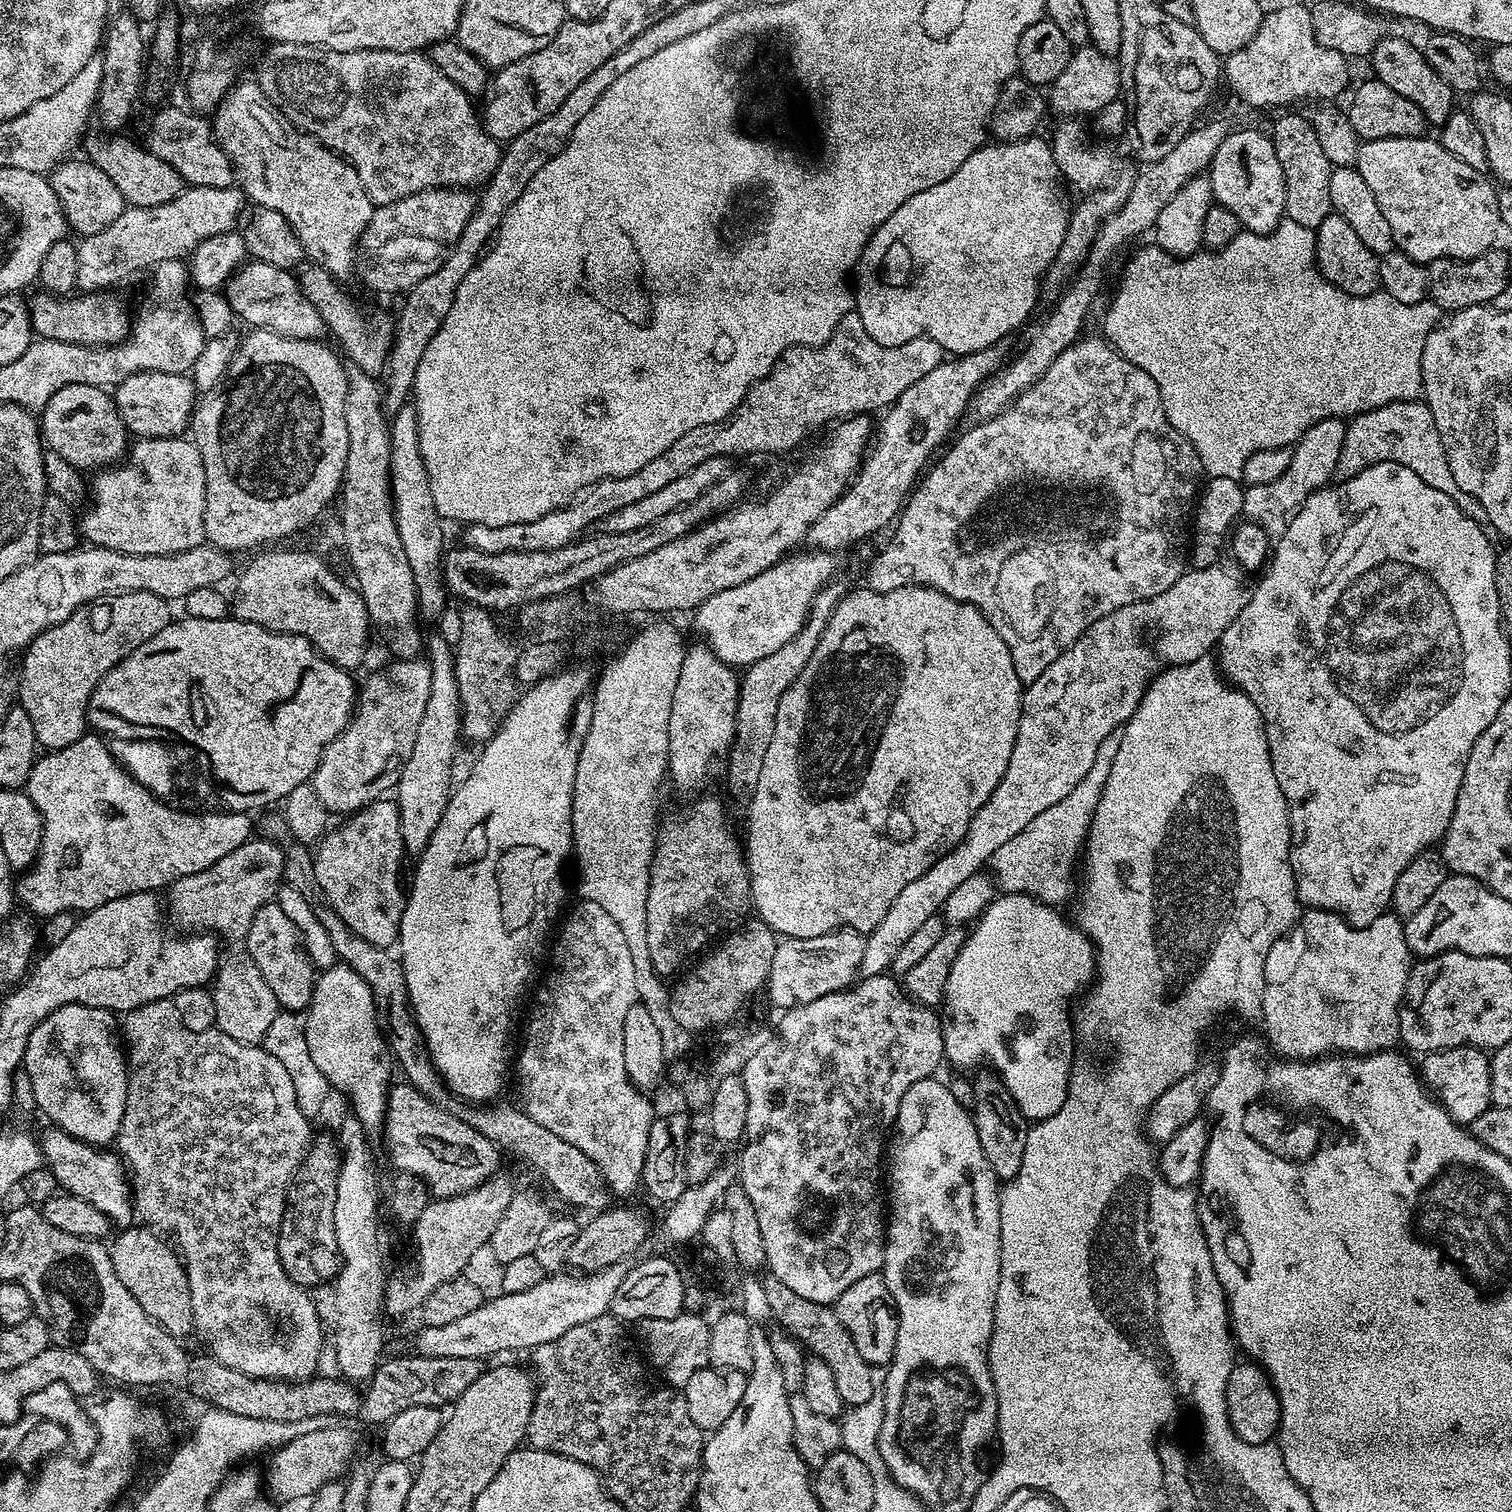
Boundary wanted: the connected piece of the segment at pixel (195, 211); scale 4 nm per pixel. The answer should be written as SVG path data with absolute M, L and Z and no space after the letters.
M233 186L226 189L210 189L199 187L185 187L170 202L162 202L162 206L150 206L149 208L125 207L118 218L106 230L98 230L98 234L85 236L76 244L78 254L78 270L76 271L76 288L84 292L108 290L119 282L123 276L136 272L139 268L147 269L162 262L164 259L184 260L190 256L193 250L206 238L214 238L214 234L226 234L233 231L241 223L245 215L246 197L239 187Z

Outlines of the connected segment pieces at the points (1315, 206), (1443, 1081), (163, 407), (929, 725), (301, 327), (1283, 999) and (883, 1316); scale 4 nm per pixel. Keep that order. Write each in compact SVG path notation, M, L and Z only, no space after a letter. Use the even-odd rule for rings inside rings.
M1307 115L1278 117L1276 125L1270 128L1270 135L1274 150L1278 154L1278 162L1282 162L1282 178L1286 182L1285 217L1298 222L1298 226L1314 230L1327 216L1333 215L1330 174L1334 165L1326 158Z
M1444 1048L1440 1052L1430 1052L1418 1064L1418 1075L1424 1081L1429 1092L1439 1100L1441 1106L1456 1123L1471 1126L1474 1118L1482 1110L1493 1107L1490 1090L1490 1056L1479 1048Z
M143 372L130 374L130 378L115 385L114 399L118 414L133 437L141 440L171 436L180 438L189 431L198 391L191 375Z
M907 584L907 585L906 585L906 586L902 586L902 587L901 587L901 588L895 588L895 589L894 589L894 590L890 590L890 591L889 591L889 592L876 592L876 591L874 591L874 589L873 589L873 588L870 588L870 587L867 587L867 586L861 586L861 588L856 588L856 589L854 589L854 590L853 590L853 592L852 592L852 589L851 589L851 590L848 590L848 591L845 591L845 593L844 593L844 597L843 597L843 598L842 598L842 599L841 599L841 600L840 600L840 601L839 601L839 602L838 602L838 606L837 606L837 607L836 607L836 609L835 609L835 610L834 610L834 614L830 614L830 622L829 622L829 623L828 623L828 625L827 625L827 626L826 626L826 630L825 630L825 631L824 631L824 633L823 633L823 634L822 634L822 638L821 638L821 639L820 639L820 641L819 641L819 642L818 642L818 646L817 646L817 647L816 647L816 649L815 649L815 650L814 650L814 654L813 654L813 655L812 655L812 657L811 657L811 658L810 658L810 662L806 662L806 666L805 666L805 667L804 667L804 669L803 669L803 670L802 670L802 674L798 674L798 678L797 678L797 679L796 679L796 680L795 680L795 682L794 682L794 683L792 683L792 685L790 685L790 687L788 687L788 689L787 689L787 690L786 690L786 694L782 694L782 702L778 702L778 714L777 714L777 715L776 715L776 721L775 721L775 722L774 722L774 734L770 734L770 746L766 746L766 758L762 758L762 771L760 771L760 773L758 773L758 786L757 786L757 787L756 787L756 789L755 789L755 790L754 790L754 791L752 791L752 794L751 794L751 797L750 797L750 799L749 799L749 800L748 800L748 801L747 801L747 804L746 804L746 807L748 807L748 844L747 844L747 840L746 840L746 859L747 859L747 862L748 862L748 872L749 872L749 873L750 873L750 874L751 874L751 875L752 875L752 905L751 905L751 907L752 907L752 908L753 908L753 909L754 909L754 912L755 912L755 915L756 915L756 916L757 916L757 917L759 917L759 919L761 919L761 920L764 920L764 921L766 921L766 922L767 922L767 923L768 923L768 925L770 925L770 926L771 926L771 927L772 927L772 929L773 929L773 930L774 930L774 931L775 931L775 932L776 932L776 934L777 934L777 937L780 937L780 938L818 938L818 937L819 937L819 936L821 936L821 935L822 935L822 934L826 934L826 933L827 933L827 932L833 932L833 931L834 931L834 929L836 929L836 928L853 928L853 929L854 929L854 930L858 930L858 931L859 931L859 932L863 932L863 933L865 933L865 934L869 934L869 933L870 933L870 932L872 932L872 931L873 931L873 930L874 930L874 929L875 929L875 927L876 927L876 926L878 926L878 924L879 924L879 923L880 923L880 922L882 922L882 918L883 918L883 915L884 915L884 914L886 914L886 912L887 912L887 911L888 911L888 910L889 910L889 909L890 909L890 906L891 906L891 903L892 903L892 902L894 902L894 898L896 898L896 897L897 897L897 896L898 896L898 894L902 894L902 889L904 889L904 888L905 888L905 887L906 887L906 886L910 886L910 882L914 882L914 878L922 878L922 874L926 874L926 870L930 870L930 866L934 866L934 862L938 862L938 858L942 858L942 857L943 857L943 856L944 856L944 855L945 855L945 854L947 854L947 853L948 853L948 852L949 852L949 851L950 851L950 850L951 850L951 848L954 848L954 847L956 847L956 845L957 845L957 844L960 844L960 843L961 843L961 842L962 842L962 838L963 838L963 837L964 837L964 835L965 835L965 834L966 834L966 830L967 830L967 829L968 829L968 827L969 827L969 826L970 826L970 822L971 822L971 821L972 821L972 819L973 819L973 818L974 818L974 816L975 816L975 815L976 815L976 814L978 814L978 810L979 810L979 809L980 809L980 808L981 808L981 806L982 806L982 805L983 805L983 804L985 804L985 803L986 803L986 801L988 801L988 799L989 799L989 798L990 798L990 794L994 794L994 790L995 790L995 789L996 789L996 787L997 787L997 786L998 786L998 782L1002 782L1002 778L1003 778L1003 777L1004 777L1004 775L1005 775L1005 774L1006 774L1006 766L1010 766L1010 754L1014 754L1014 742L1015 742L1015 741L1016 741L1016 739L1017 739L1017 738L1018 738L1018 724L1019 724L1019 714L1020 714L1020 704L1021 704L1021 695L1022 695L1022 685L1021 685L1021 683L1020 683L1020 679L1019 679L1019 678L1018 678L1018 670L1014 670L1014 662L1013 662L1013 661L1012 661L1012 659L1011 659L1011 658L1010 658L1010 650L1009 650L1009 649L1008 649L1008 647L1007 647L1007 646L1006 646L1006 642L1002 642L1002 634L998 634L998 630L994 630L994 626L990 626L990 622L989 622L989 621L988 621L988 619L987 619L987 618L986 618L986 617L984 617L984 615L983 615L983 614L982 614L982 613L980 613L980 611L979 611L979 610L978 610L978 609L976 609L976 607L975 607L975 606L973 606L973 604L967 604L967 603L966 603L966 602L962 602L962 601L961 601L961 600L955 600L955 599L954 599L954 598L950 598L950 597L949 597L949 596L947 596L947 595L946 595L946 594L944 594L944 593L942 593L942 592L939 592L939 591L938 591L938 590L937 590L937 588L929 588L929 587L928 587L928 585L926 585L926 584ZM880 618L896 618L896 620L898 620L898 622L902 622L902 638L888 638L888 642L890 642L890 640L892 640L892 642L896 642L896 640L898 640L898 646L892 646L892 650L894 650L894 648L896 648L896 650L898 650L898 652L900 652L900 654L902 654L902 656L900 656L900 660L904 660L904 668L906 668L906 672L904 672L904 674L902 674L902 676L904 676L904 680L902 680L902 688L900 688L900 692L898 692L898 694L894 694L894 696L888 696L888 698L884 698L884 700L892 700L892 702L878 702L878 704L880 704L880 708L874 708L874 704L876 704L876 702L862 702L862 700L858 700L858 702L856 702L856 700L852 700L852 698L854 698L854 696L852 696L852 694L850 694L850 696L846 696L846 692L842 692L842 686L840 686L840 680L838 680L838 678L836 678L836 680L834 680L834 682L832 682L832 684L830 684L830 686L828 686L828 680L822 680L822 682L820 682L820 686L818 686L818 680L816 680L816 686L814 686L814 674L816 674L816 666L818 666L818 664L820 664L820 660L822 660L822 656L824 656L824 654L828 654L828 652L830 652L830 642L840 642L840 638L842 638L842 636L844 636L844 632L854 632L854 630L856 630L856 628L860 628L860 626L866 626L866 628L872 628L872 626L876 626L876 624L880 624L880 622L882 622L882 620L880 620Z
M249 259L240 265L236 275L226 285L226 295L232 307L233 317L252 324L253 329L277 332L295 340L320 340L325 335L322 314L306 298L299 279L289 269L270 266L261 260Z
M1313 908L1305 911L1305 913L1305 916L1303 913L1296 923L1293 924L1287 936L1278 938L1278 942L1274 942L1274 946L1270 946L1270 954L1266 954L1264 989L1260 992L1260 997L1262 998L1260 1014L1262 1025L1264 1024L1265 1034L1263 1033L1263 1035L1266 1037L1271 1051L1280 1058L1315 1060L1329 1054L1367 1056L1370 1052L1395 1049L1397 1047L1396 1044L1400 1040L1400 1003L1404 1001L1404 987L1408 981L1408 973L1412 971L1414 963L1413 957L1408 950L1408 943L1404 937L1404 926L1401 917L1395 914L1385 914L1374 918L1374 922L1370 922L1370 926L1355 928L1353 924L1347 924L1338 914L1327 912L1321 908Z
M880 1272L870 1274L866 1278L858 1278L858 1282L850 1286L850 1290L845 1290L837 1298L834 1311L842 1326L846 1326L854 1346L858 1346L858 1354L862 1354L868 1364L887 1366L892 1361L898 1338L896 1303L892 1300L890 1290Z

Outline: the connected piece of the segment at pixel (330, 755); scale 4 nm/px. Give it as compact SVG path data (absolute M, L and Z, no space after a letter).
M393 659L392 664L372 672L359 685L352 721L326 746L311 784L329 813L351 814L381 799L402 778L406 758L414 750L414 737L426 710L431 666L427 659Z

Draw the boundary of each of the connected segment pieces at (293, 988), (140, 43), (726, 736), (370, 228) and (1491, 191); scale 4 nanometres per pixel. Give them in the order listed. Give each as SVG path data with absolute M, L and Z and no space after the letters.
M269 902L261 906L258 914L254 914L254 922L250 922L246 937L247 944L246 954L252 959L254 966L262 970L262 978L266 978L266 986L270 986L277 1005L285 1012L303 1013L312 1001L318 970L312 965L310 954L306 952L298 926L290 922L280 904Z
M125 10L115 15L107 25L102 41L102 86L96 99L95 119L108 134L119 133L128 124L136 103L142 100L142 89L146 83L144 60L146 64L146 32L139 20Z
M696 642L696 645L689 647L684 654L682 662L682 674L678 674L678 686L674 686L674 702L670 702L670 730L668 731L668 770L667 775L670 777L670 784L677 788L680 792L696 792L692 794L700 794L703 788L708 788L712 784L712 780L721 779L722 773L726 768L726 757L728 751L734 747L736 738L736 711L738 710L738 694L740 693L740 676L737 669L731 664L722 662L712 652L712 649L703 642Z
M431 188L410 194L405 200L379 205L356 243L355 275L360 275L372 292L408 293L426 274L434 274L442 266L442 258L458 242L477 203L477 197L463 188Z
M1411 136L1363 141L1354 167L1358 174L1362 174L1366 186L1370 186L1386 222L1390 222L1392 243L1399 251L1425 266L1431 265L1433 260L1478 258L1478 254L1487 252L1497 243L1496 235L1502 232L1497 189L1492 188L1493 181L1485 173L1454 158L1450 150L1442 147L1439 139L1428 139L1424 136Z

